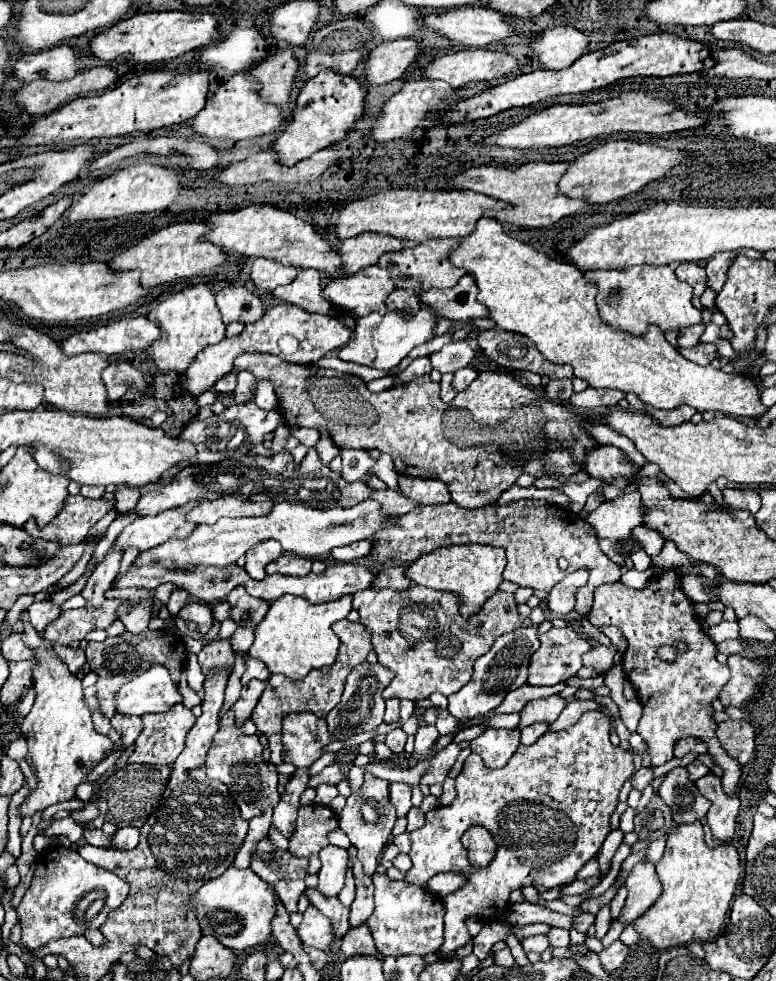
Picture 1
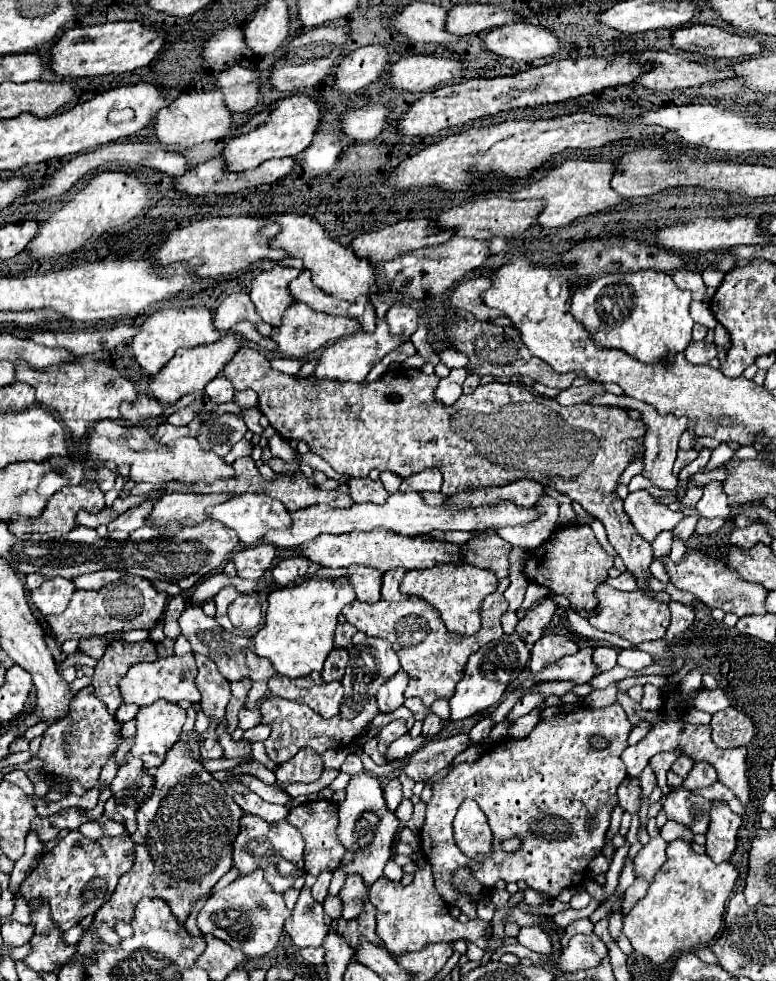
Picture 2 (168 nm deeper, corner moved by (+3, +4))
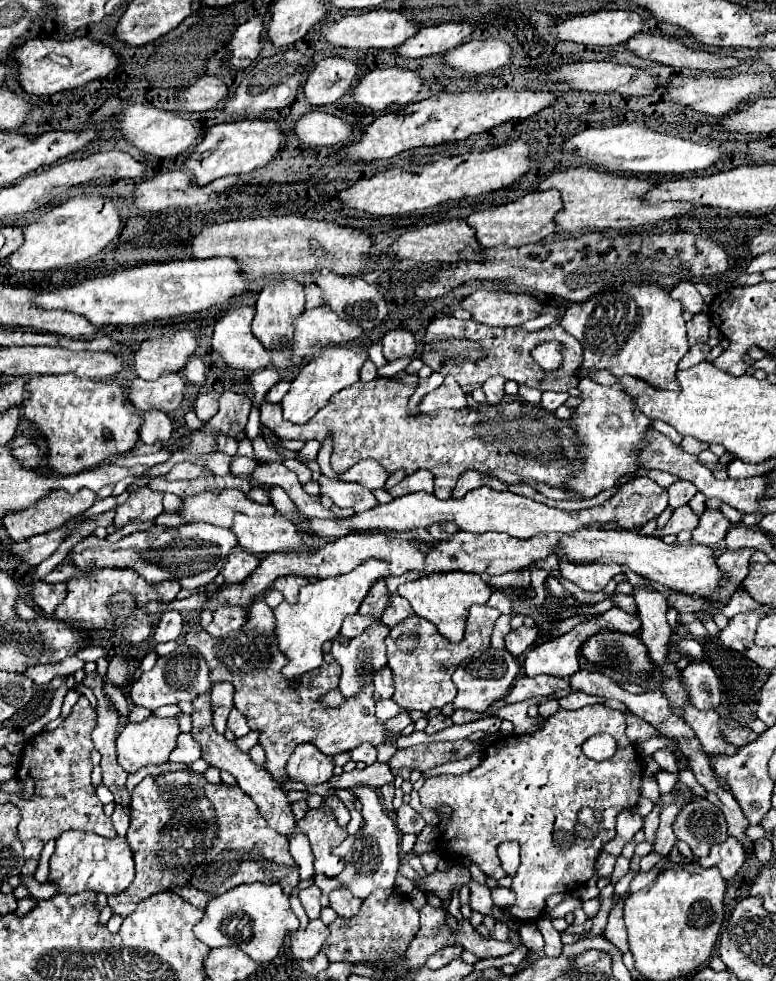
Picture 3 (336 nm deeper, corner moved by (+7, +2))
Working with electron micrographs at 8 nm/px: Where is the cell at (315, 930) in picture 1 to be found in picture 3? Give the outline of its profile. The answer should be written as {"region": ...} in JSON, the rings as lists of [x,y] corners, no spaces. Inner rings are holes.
{"region":[[[311,920],[305,930],[291,932],[289,938],[291,938],[293,956],[299,960],[313,958],[321,950],[327,936],[329,936],[329,928],[321,920]]]}

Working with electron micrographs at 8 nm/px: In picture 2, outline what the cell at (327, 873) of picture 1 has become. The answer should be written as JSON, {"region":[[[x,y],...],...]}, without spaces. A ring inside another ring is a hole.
{"region":[[[323,870],[319,876],[317,876],[317,882],[313,884],[311,892],[313,892],[313,898],[317,902],[323,902],[325,896],[329,894],[329,884],[331,884],[331,870]]]}

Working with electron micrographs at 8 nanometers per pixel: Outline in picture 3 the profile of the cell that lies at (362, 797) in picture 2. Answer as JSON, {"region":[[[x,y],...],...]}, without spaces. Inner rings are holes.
{"region":[[[357,786],[351,792],[363,804],[361,814],[365,820],[365,828],[359,830],[355,836],[347,836],[345,842],[333,850],[339,856],[343,856],[343,860],[345,860],[345,870],[339,876],[325,878],[323,874],[315,875],[314,884],[325,896],[329,896],[335,888],[345,886],[353,892],[353,896],[367,898],[377,888],[393,888],[395,886],[395,876],[399,870],[399,838],[401,838],[401,834],[399,834],[395,822],[383,810],[377,790],[373,790],[369,786]]]}

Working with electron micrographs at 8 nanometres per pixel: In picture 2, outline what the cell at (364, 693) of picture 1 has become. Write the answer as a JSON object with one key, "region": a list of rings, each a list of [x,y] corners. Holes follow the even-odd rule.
{"region":[[[369,638],[365,644],[357,644],[353,646],[353,650],[349,652],[349,666],[347,666],[347,672],[341,680],[343,688],[345,688],[345,696],[343,696],[343,702],[341,702],[341,710],[339,710],[339,718],[343,720],[351,720],[355,718],[365,702],[369,702],[371,698],[375,698],[377,690],[391,678],[395,676],[399,670],[399,658],[397,654],[393,652],[393,648],[389,646],[389,642],[385,640],[379,640],[379,638]]]}

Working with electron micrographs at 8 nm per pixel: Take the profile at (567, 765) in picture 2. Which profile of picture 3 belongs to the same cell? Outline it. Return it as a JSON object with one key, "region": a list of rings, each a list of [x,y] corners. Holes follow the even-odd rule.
{"region":[[[593,704],[593,706],[579,708],[579,710],[563,710],[563,708],[559,708],[553,716],[547,718],[543,730],[539,730],[539,732],[535,732],[535,734],[529,734],[529,736],[515,736],[515,734],[509,734],[509,736],[499,738],[497,742],[493,742],[493,744],[487,746],[485,756],[483,756],[481,764],[479,764],[475,770],[471,770],[471,772],[467,772],[467,774],[461,774],[461,776],[451,776],[451,774],[431,776],[431,778],[427,778],[425,784],[421,786],[419,796],[421,796],[421,804],[423,804],[423,806],[437,808],[439,804],[447,804],[447,806],[453,808],[453,818],[451,818],[451,822],[447,824],[447,830],[443,832],[441,844],[445,846],[445,850],[447,850],[449,854],[471,858],[475,864],[479,864],[479,868],[481,868],[487,876],[491,876],[491,878],[495,878],[495,880],[499,880],[499,878],[505,876],[505,870],[501,868],[501,862],[499,862],[499,856],[497,856],[497,846],[499,846],[501,842],[507,842],[507,840],[519,842],[519,846],[521,846],[521,864],[519,864],[519,868],[517,868],[517,872],[515,872],[515,876],[513,876],[511,890],[517,894],[517,903],[515,903],[517,904],[517,920],[519,920],[519,922],[535,922],[535,920],[539,920],[539,918],[545,914],[543,910],[545,910],[545,900],[547,900],[547,896],[557,894],[557,892],[571,892],[571,890],[577,890],[579,886],[583,886],[583,884],[593,876],[593,866],[595,866],[595,860],[597,860],[599,852],[601,852],[603,846],[605,846],[609,840],[613,840],[615,834],[617,834],[617,830],[615,830],[615,820],[617,820],[617,816],[619,816],[625,808],[635,808],[637,802],[639,802],[639,796],[641,796],[641,778],[643,778],[643,762],[641,762],[639,752],[637,752],[635,746],[633,746],[633,744],[627,740],[627,736],[625,736],[625,716],[623,716],[623,712],[611,710],[611,708],[603,706],[603,704]],[[601,732],[607,732],[607,734],[611,734],[611,736],[617,740],[617,752],[615,752],[609,760],[595,762],[595,760],[591,760],[591,758],[587,758],[587,756],[583,754],[581,746],[583,746],[583,742],[585,742],[589,736],[595,736],[595,734],[601,734]]]}

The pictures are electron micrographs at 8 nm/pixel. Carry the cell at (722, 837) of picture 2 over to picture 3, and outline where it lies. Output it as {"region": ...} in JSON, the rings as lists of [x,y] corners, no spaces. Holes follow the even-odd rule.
{"region":[[[729,838],[727,842],[713,846],[707,858],[697,860],[697,864],[701,868],[711,868],[711,866],[719,868],[725,882],[737,880],[737,874],[739,874],[743,862],[745,862],[745,852],[735,838]]]}

